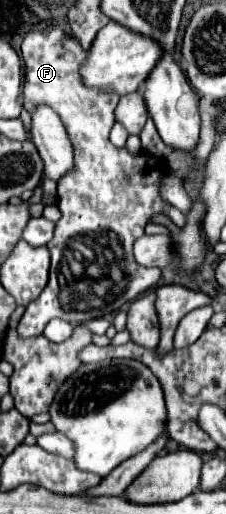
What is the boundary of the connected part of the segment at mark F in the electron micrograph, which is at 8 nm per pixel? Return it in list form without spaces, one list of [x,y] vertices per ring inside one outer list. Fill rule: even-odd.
[[[59,27],[47,33],[29,33],[21,43],[21,59],[25,65],[25,83],[23,83],[25,109],[33,111],[39,103],[55,109],[55,113],[61,117],[63,125],[67,127],[67,133],[75,149],[75,171],[71,171],[71,175],[65,175],[59,181],[57,207],[61,209],[63,217],[57,221],[55,237],[47,245],[51,251],[49,283],[43,289],[43,293],[27,307],[17,327],[21,337],[37,337],[43,333],[45,325],[55,317],[65,319],[71,325],[79,325],[97,317],[107,317],[123,309],[137,295],[145,293],[161,279],[161,269],[137,265],[133,257],[133,243],[145,235],[145,225],[151,223],[151,217],[163,213],[167,207],[167,201],[161,197],[161,181],[167,173],[167,161],[143,151],[131,153],[127,147],[115,147],[109,141],[109,131],[111,131],[109,127],[113,127],[115,123],[113,111],[117,107],[119,95],[101,93],[83,87],[79,79],[79,63],[83,63],[85,51],[73,35],[67,35]]]

